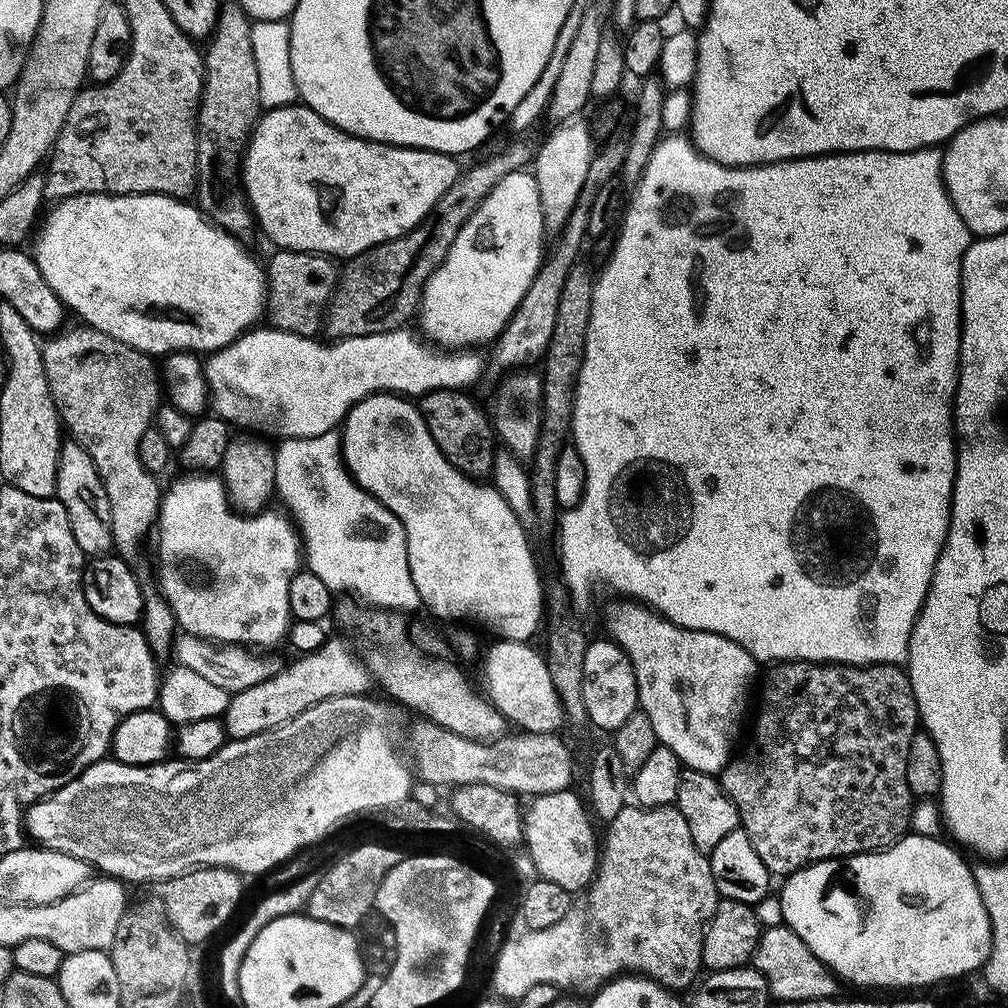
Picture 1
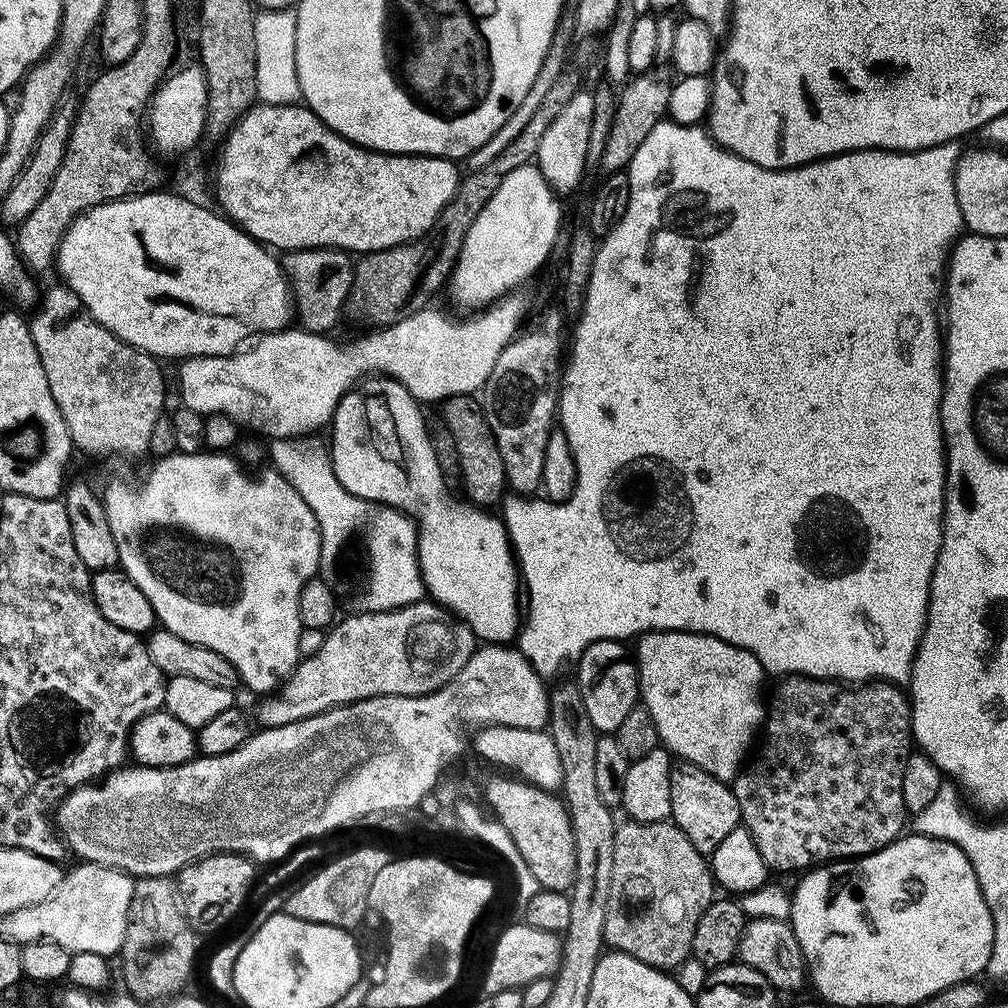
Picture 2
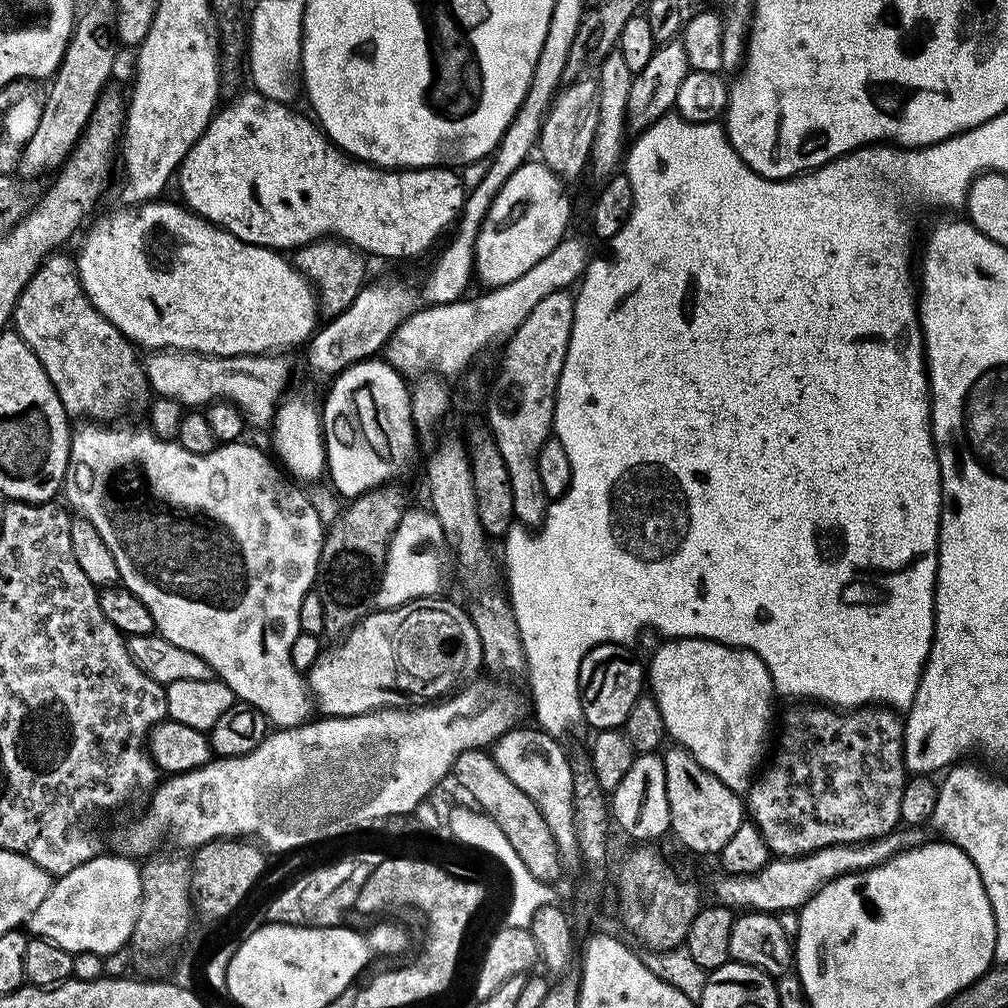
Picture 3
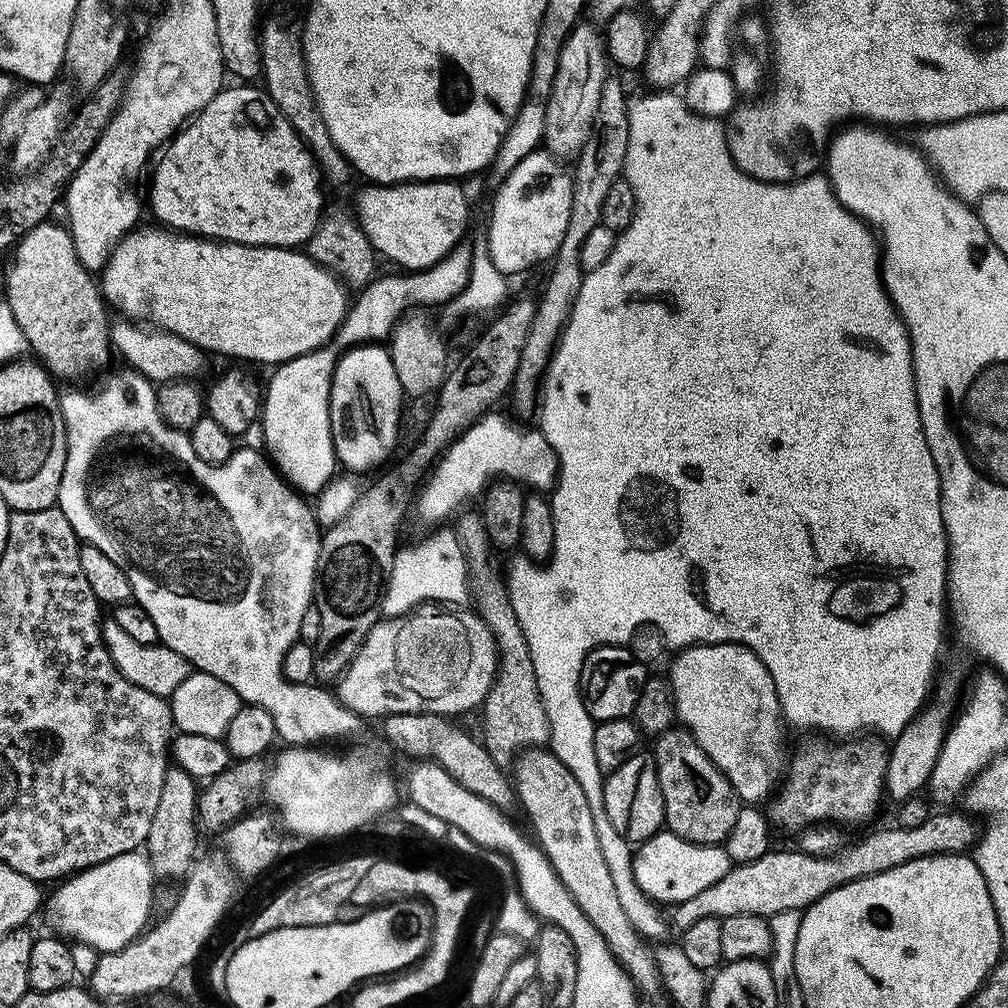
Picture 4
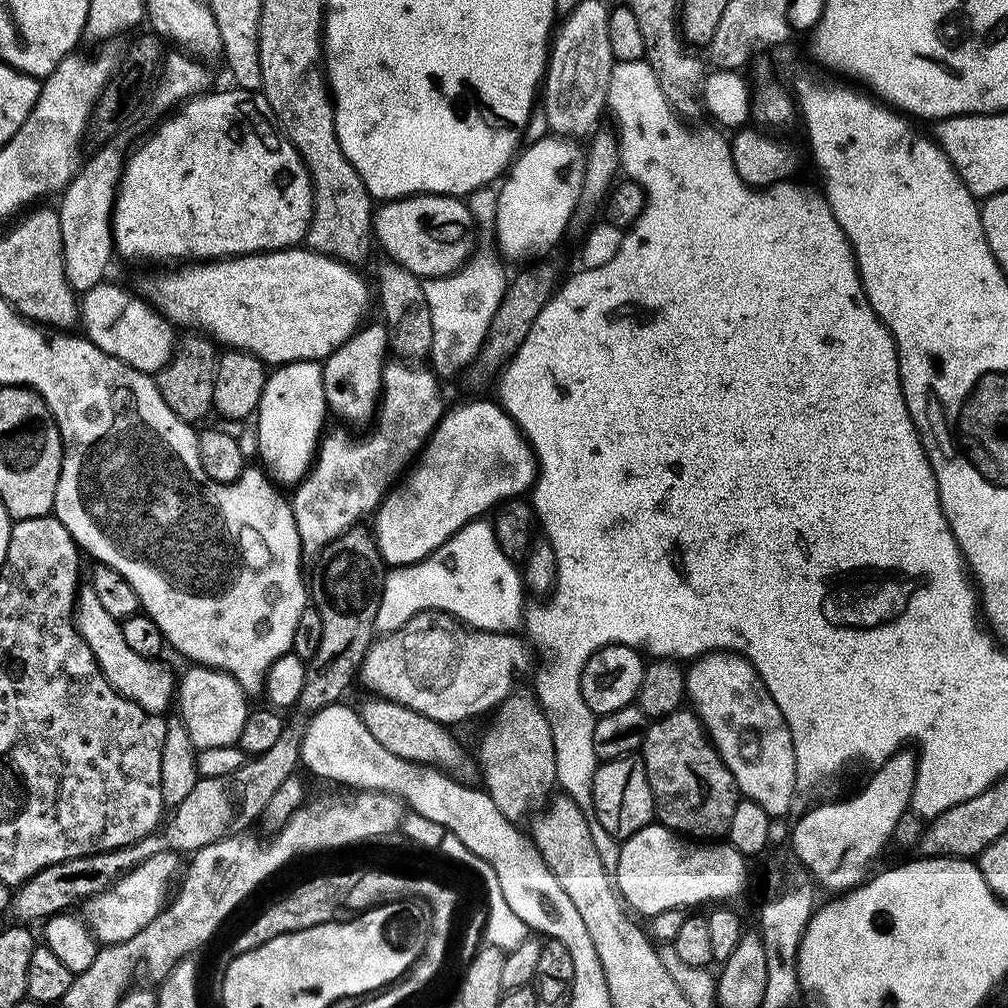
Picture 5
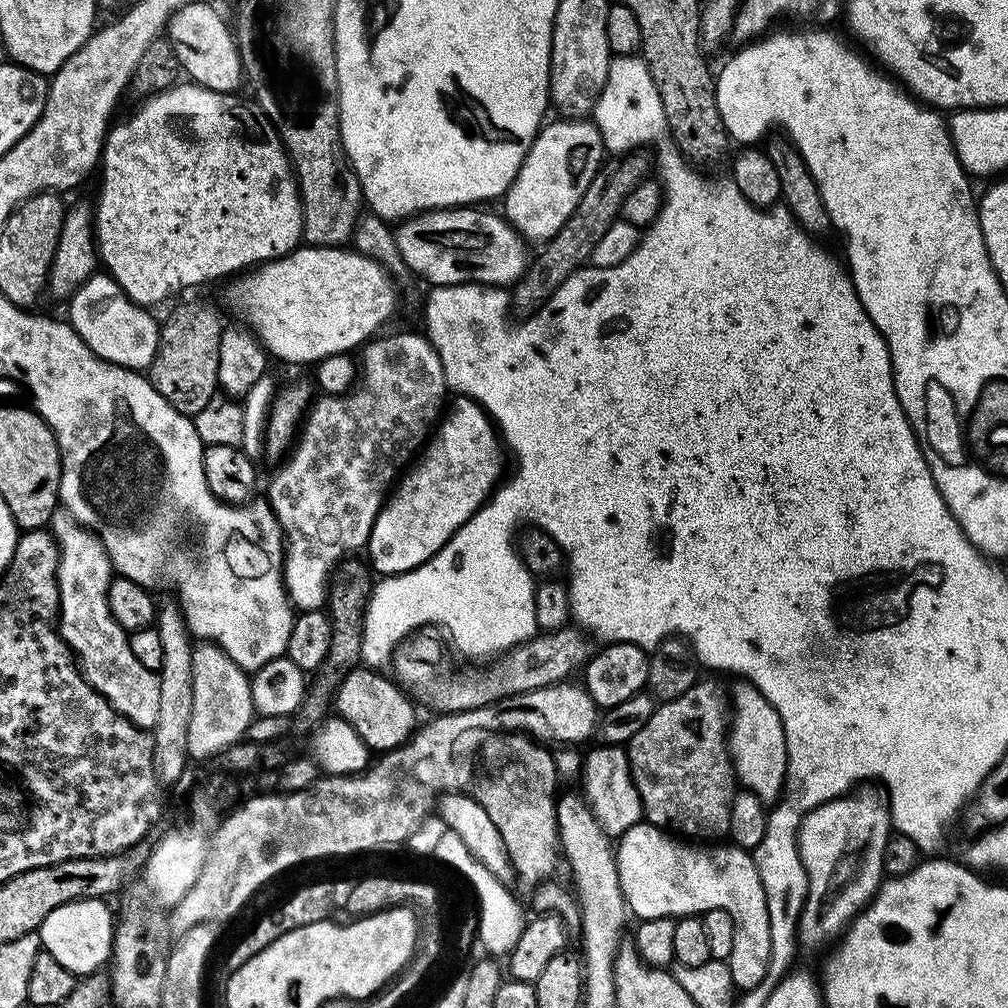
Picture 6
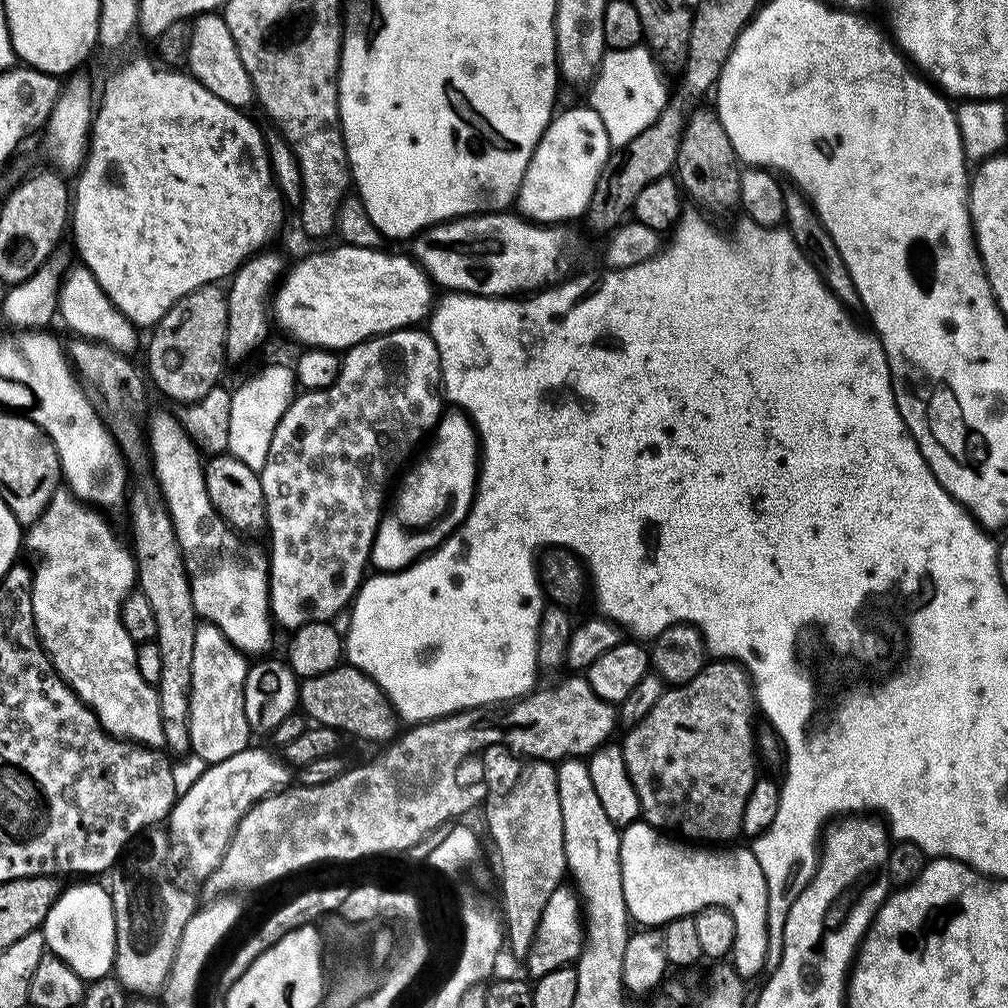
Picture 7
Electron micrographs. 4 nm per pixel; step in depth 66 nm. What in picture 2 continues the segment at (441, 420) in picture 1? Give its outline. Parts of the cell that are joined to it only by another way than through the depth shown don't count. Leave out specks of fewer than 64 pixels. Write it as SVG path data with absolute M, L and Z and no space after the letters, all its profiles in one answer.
M475 395L454 396L443 401L443 431L453 436L457 447L458 472L465 476L464 488L468 491L467 499L475 507L491 509L491 504L499 505L506 495L506 470L502 466L502 454L498 454L498 442L494 442L494 430L490 430L490 422L486 422L483 403Z

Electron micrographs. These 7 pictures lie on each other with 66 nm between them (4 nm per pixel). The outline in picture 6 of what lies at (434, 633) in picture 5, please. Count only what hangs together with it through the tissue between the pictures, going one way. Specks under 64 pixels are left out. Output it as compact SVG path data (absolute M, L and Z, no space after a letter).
M565 626L555 634L537 634L525 644L516 645L495 662L489 663L492 665L480 673L464 672L461 676L448 676L444 680L445 641L440 641L430 633L428 630L420 630L402 640L392 656L390 669L392 668L391 675L395 683L406 690L417 705L425 704L426 707L433 708L433 713L436 714L487 708L509 696L517 696L520 692L567 681L571 677L568 675L575 668L576 671L583 669L590 656L590 652L584 649L585 633L579 627Z

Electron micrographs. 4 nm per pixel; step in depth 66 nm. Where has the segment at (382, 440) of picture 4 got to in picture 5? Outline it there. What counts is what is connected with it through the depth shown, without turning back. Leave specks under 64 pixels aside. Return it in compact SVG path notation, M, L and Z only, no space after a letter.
M383 323L372 324L361 327L354 335L349 338L342 346L335 348L329 356L324 357L322 367L322 386L324 387L324 397L328 403L331 415L334 417L341 416L349 425L364 424L373 419L378 411L380 402L380 394L384 387L384 366L386 363L386 355L389 351L388 329Z

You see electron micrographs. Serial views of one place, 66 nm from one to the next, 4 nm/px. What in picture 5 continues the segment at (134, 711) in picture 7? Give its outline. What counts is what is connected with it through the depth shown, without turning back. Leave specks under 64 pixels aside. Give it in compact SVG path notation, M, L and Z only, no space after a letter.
M84 586L79 589L78 599L76 602L76 611L74 613L76 629L80 631L80 637L86 642L86 646L90 646L90 650L96 659L96 665L100 667L100 673L110 682L110 686L115 692L119 692L121 696L125 696L127 700L132 700L140 708L149 714L167 713L168 703L173 703L174 693L178 688L178 680L166 665L160 664L159 659L147 660L138 654L134 654L134 650L130 650L130 646L126 646L126 638L122 638L120 633L121 621L110 618L110 614L106 614L102 602L98 602L98 594L94 594L91 586Z

